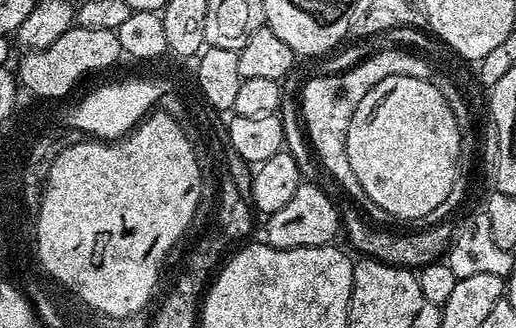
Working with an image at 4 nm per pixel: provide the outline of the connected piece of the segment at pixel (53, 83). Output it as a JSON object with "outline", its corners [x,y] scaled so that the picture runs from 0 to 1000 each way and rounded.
{"outline":[[[141,79],[81,155],[52,155],[31,204],[31,241],[45,271],[81,305],[112,305],[128,293],[172,220],[213,207],[240,162],[227,98]]]}

